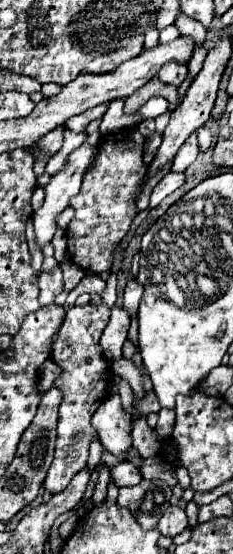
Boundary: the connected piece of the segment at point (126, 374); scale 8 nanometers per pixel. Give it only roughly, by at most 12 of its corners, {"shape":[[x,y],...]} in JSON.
{"shape":[[119,358],[115,374],[129,382],[135,398],[143,398],[141,374],[127,358]]}

